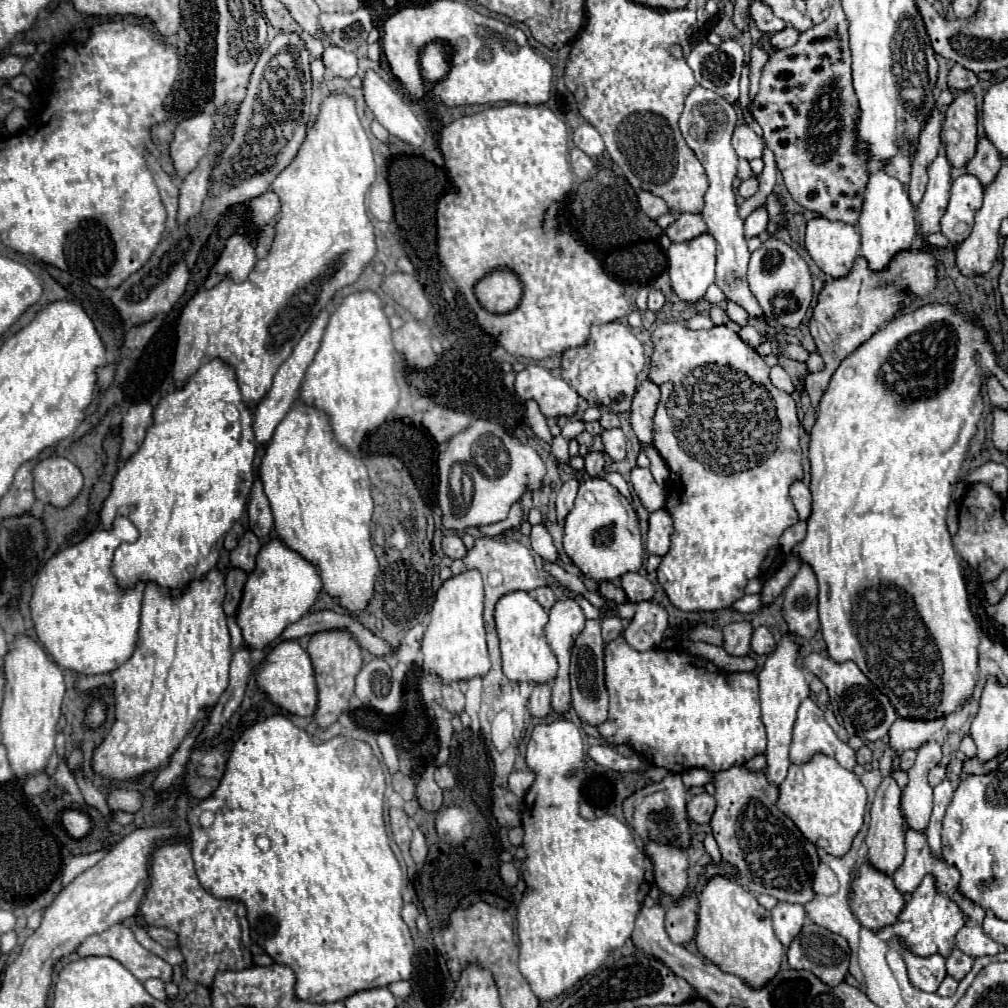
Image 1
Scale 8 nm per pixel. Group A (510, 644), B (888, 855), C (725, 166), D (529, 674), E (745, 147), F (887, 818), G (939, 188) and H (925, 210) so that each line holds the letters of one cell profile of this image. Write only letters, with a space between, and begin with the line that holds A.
A D
B F
C
E
G H

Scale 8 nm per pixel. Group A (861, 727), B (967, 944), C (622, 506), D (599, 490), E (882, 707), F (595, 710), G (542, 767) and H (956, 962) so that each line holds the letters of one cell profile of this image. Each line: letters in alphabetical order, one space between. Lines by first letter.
A E
B
C D
F
G
H

